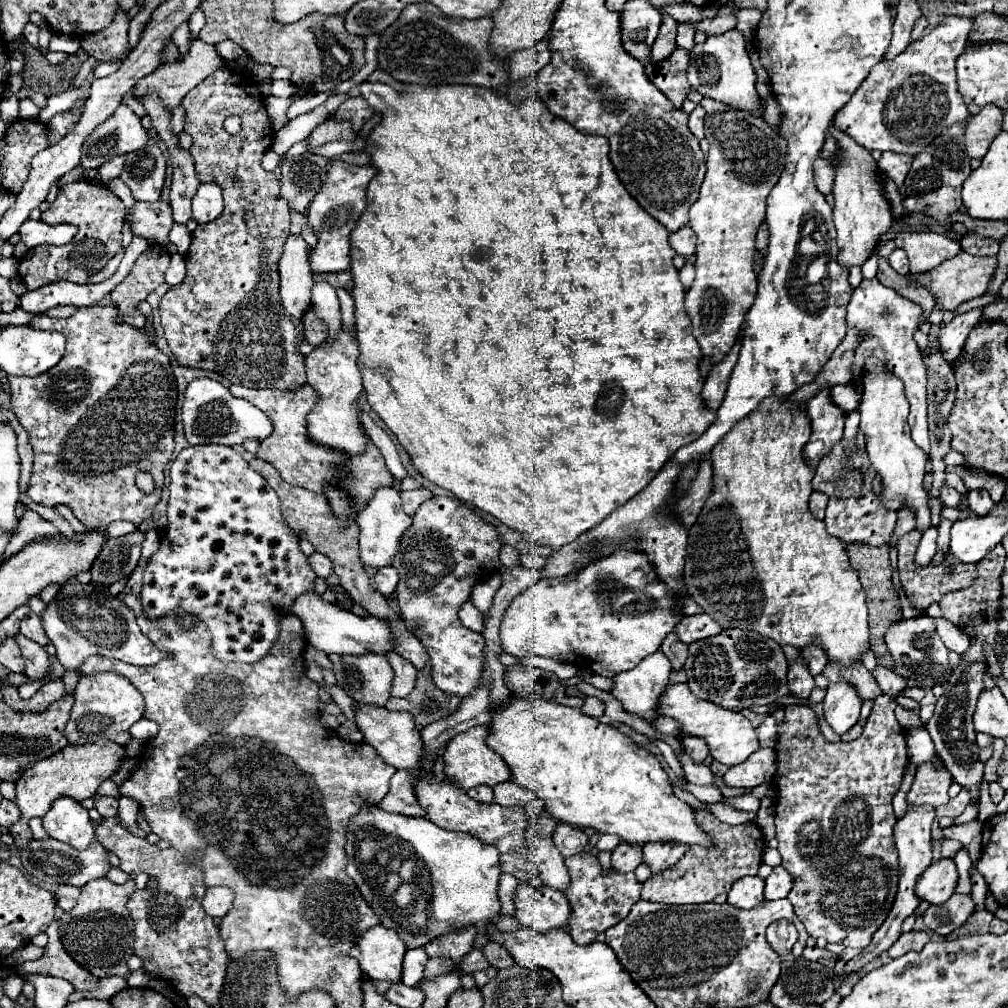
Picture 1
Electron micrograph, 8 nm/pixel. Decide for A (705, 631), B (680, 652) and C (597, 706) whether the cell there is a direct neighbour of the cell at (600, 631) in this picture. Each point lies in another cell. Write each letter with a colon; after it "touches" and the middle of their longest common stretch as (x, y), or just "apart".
A: touches (677, 623)
B: touches (665, 638)
C: apart

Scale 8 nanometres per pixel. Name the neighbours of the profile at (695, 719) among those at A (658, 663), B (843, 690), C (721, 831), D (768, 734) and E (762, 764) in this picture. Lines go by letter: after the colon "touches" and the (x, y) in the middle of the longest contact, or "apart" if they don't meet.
A: touches (659, 700)
B: apart
C: apart
D: touches (758, 738)
E: touches (746, 759)

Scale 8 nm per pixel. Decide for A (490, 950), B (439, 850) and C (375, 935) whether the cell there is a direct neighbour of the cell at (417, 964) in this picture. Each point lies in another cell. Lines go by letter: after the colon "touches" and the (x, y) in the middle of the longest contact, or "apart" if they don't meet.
A: apart
B: touches (415, 947)
C: touches (401, 964)

